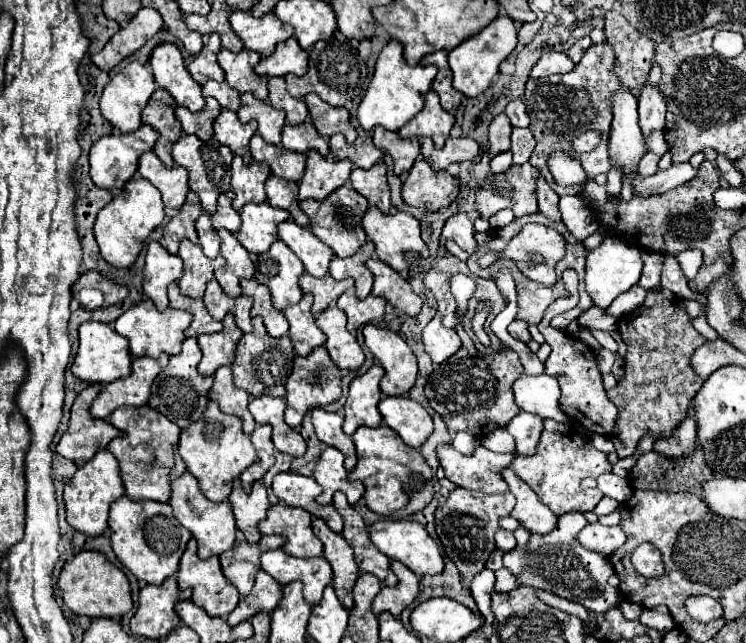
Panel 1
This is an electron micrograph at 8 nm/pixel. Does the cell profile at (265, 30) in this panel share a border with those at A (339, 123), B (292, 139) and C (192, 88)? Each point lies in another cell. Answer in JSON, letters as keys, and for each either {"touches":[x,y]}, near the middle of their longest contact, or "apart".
{"A":"apart","B":"apart","C":"apart"}

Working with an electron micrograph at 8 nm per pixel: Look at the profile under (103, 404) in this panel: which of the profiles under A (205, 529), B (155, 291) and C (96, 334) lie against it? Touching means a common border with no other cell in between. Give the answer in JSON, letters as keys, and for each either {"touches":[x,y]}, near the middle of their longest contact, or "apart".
{"A":"apart","B":"apart","C":{"touches":[121,376]}}

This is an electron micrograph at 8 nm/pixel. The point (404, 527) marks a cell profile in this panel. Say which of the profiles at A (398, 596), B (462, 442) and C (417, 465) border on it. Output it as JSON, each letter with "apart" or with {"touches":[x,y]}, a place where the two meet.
{"A":{"touches":[407,567]},"B":"apart","C":{"touches":[396,517]}}

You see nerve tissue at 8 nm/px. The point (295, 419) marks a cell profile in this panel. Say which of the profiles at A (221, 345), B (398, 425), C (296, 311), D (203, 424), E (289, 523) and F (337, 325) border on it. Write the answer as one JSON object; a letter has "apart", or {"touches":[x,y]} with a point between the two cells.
{"A":"apart","B":"apart","C":{"touches":[310,351]},"D":"apart","E":"apart","F":{"touches":[332,359]}}

